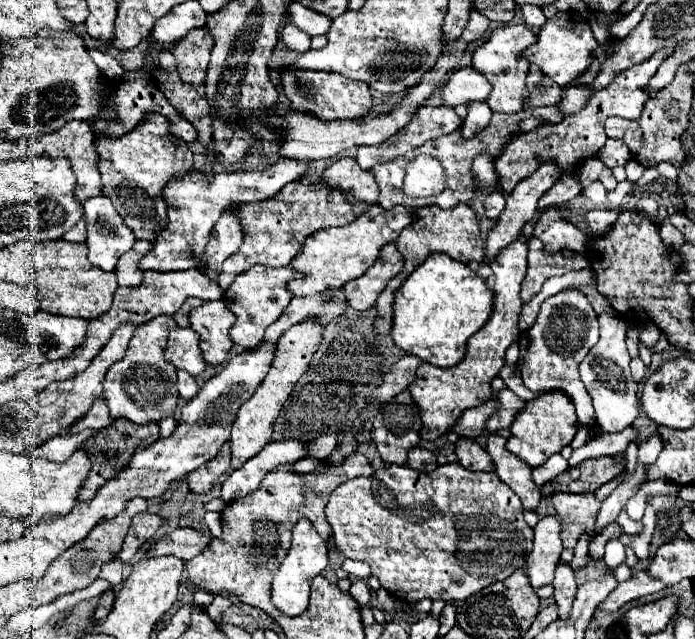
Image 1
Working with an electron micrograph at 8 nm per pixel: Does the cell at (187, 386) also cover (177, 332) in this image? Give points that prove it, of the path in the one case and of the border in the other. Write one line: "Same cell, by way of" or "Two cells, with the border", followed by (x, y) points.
Two cells, with the border (177, 370), (187, 371), (190, 375), (193, 375), (195, 378), (198, 378)

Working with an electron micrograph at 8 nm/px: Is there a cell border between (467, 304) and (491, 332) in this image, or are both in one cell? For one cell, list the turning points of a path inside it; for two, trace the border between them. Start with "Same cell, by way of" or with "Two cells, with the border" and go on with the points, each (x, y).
Two cells, with the border (449, 367), (457, 365), (464, 358), (468, 339), (486, 324), (486, 321), (488, 321), (492, 314), (493, 293), (486, 285), (486, 280)

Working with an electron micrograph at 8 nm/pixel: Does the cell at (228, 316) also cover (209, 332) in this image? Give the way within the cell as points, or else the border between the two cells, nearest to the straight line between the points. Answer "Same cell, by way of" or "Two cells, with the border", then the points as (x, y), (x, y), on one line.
Same cell, by way of (215, 329)

